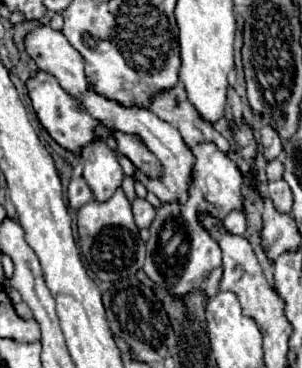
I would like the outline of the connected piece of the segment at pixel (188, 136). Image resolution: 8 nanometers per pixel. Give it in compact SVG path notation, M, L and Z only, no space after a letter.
M176 86L170 92L158 94L150 104L150 112L154 112L164 122L178 128L178 132L182 134L184 142L190 148L202 142L214 142L224 154L232 150L230 142L222 134L218 134L212 124L206 124L198 116L196 108L186 100L186 92L182 86Z

